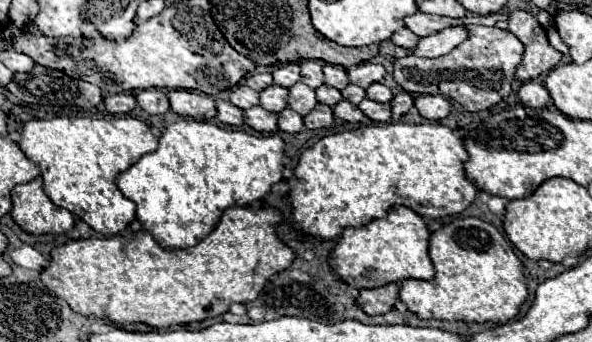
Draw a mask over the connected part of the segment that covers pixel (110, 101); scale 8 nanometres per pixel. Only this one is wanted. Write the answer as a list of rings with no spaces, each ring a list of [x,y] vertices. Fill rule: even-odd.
[[[119,93],[119,95],[107,95],[103,99],[105,103],[105,109],[113,115],[127,115],[131,113],[135,107],[137,107],[137,101],[133,95],[129,93]]]

